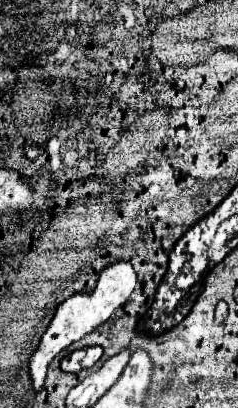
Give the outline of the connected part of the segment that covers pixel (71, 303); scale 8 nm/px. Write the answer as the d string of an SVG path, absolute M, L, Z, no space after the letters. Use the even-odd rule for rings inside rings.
M117 260L115 264L107 264L101 270L99 280L97 280L97 284L95 284L95 288L91 292L77 292L77 294L73 294L71 298L67 298L65 302L61 302L57 306L57 312L55 312L55 316L53 316L47 332L43 334L43 338L39 342L39 348L35 350L35 354L29 360L29 370L31 370L31 380L33 380L33 388L35 390L41 390L49 362L63 348L67 348L69 344L77 342L79 338L87 336L89 332L93 332L95 328L99 328L101 324L105 324L111 318L111 314L127 302L127 298L133 292L135 284L137 282L127 280L127 268L121 268L121 260Z

